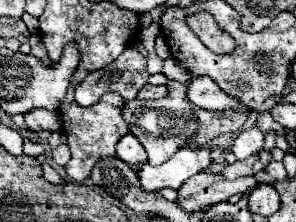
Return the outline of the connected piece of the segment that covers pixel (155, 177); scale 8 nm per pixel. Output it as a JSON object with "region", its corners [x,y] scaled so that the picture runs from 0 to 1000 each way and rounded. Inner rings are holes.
{"region":[[[615,662],[615,680],[601,680],[534,752],[486,734],[473,761],[473,824],[486,860],[534,860],[554,842],[601,851],[635,797],[696,770],[709,743],[709,671]]]}

